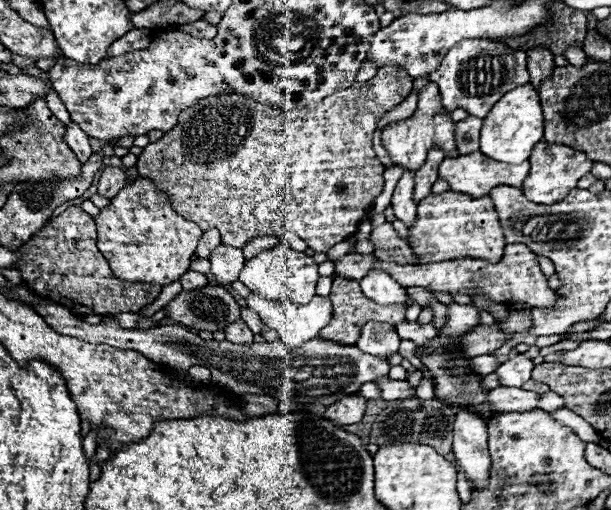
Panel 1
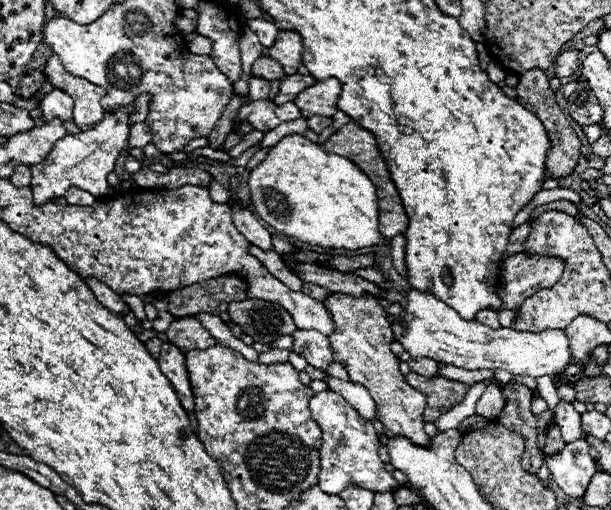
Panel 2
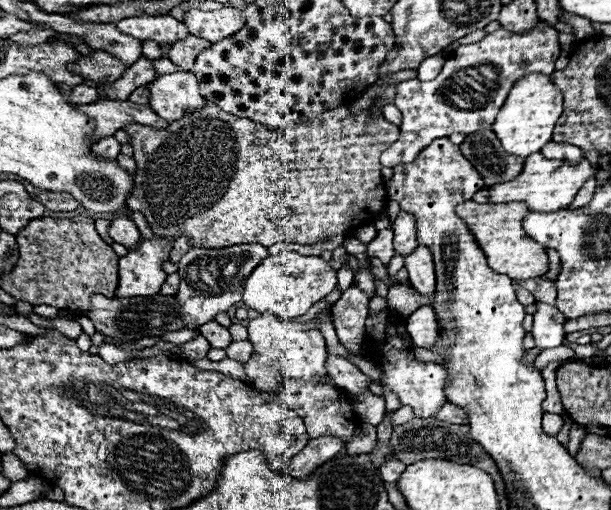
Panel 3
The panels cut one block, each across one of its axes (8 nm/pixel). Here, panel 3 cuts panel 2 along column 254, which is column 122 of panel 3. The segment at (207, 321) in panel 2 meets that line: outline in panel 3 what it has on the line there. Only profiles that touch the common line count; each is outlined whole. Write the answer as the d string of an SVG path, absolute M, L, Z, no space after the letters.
M102 344L98 350L98 356L108 364L118 364L122 360L128 360L132 354L136 354L136 350L120 350L114 344Z

